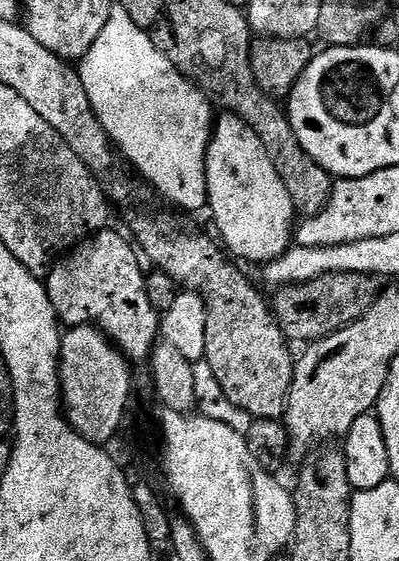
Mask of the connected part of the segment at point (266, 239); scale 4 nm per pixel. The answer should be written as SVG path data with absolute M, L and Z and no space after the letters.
M226 112L215 121L206 153L206 191L210 197L208 214L214 217L218 225L217 237L235 259L243 263L265 264L274 262L290 249L296 234L296 211L292 196L288 196L288 188L284 188L284 180L280 180L260 136L256 136L256 132L252 132L252 128L248 128L248 124L244 124L237 114Z

